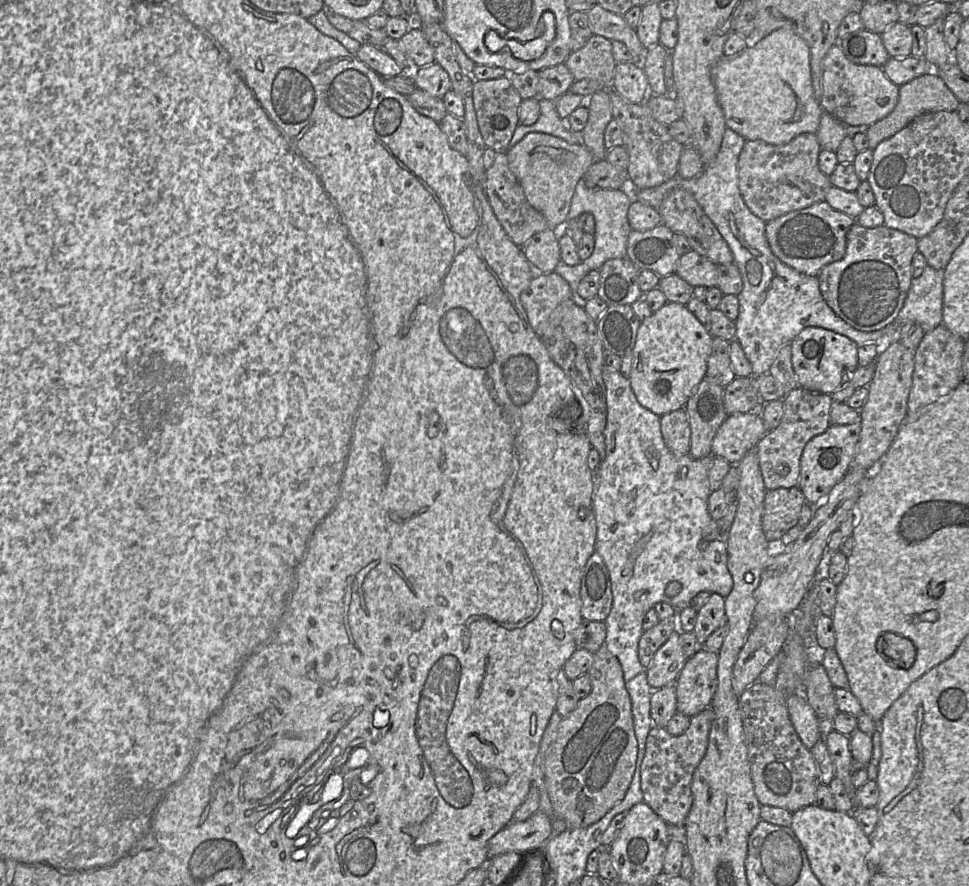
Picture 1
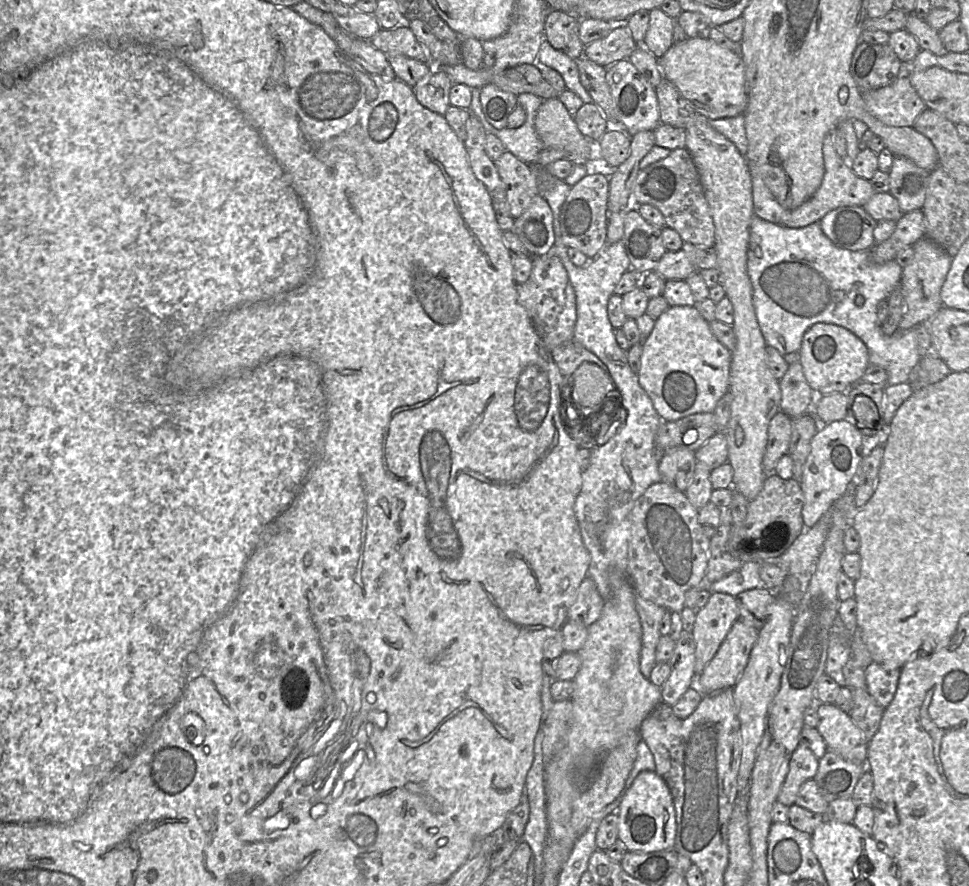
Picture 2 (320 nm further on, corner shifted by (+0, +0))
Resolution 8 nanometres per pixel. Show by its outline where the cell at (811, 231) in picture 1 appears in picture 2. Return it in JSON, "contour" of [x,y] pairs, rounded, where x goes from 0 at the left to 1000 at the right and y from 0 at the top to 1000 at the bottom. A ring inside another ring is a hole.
{"contour":[[[870,233],[849,244],[845,253],[863,278],[879,283],[899,281],[903,273],[902,248],[890,233]]]}

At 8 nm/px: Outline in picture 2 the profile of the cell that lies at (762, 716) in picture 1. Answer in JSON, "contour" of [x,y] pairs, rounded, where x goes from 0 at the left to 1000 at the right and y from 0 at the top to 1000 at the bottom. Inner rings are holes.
{"contour":[[[824,841],[819,847],[814,869],[802,900],[802,905],[816,911],[820,907],[828,885],[839,879],[843,872],[845,857],[831,841]]]}

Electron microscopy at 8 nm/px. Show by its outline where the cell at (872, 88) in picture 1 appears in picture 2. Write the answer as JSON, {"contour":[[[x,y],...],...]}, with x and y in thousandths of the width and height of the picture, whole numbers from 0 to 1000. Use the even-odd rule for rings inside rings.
{"contour":[[[933,81],[921,95],[898,103],[890,103],[895,124],[910,139],[923,143],[942,142],[946,132],[957,122]]]}

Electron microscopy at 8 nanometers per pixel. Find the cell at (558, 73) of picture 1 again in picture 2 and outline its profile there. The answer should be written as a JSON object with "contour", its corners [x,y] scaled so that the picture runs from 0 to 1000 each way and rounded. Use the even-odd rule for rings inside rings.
{"contour":[[[632,27],[627,40],[603,53],[602,62],[626,77],[639,68],[648,67],[657,52],[646,27]]]}

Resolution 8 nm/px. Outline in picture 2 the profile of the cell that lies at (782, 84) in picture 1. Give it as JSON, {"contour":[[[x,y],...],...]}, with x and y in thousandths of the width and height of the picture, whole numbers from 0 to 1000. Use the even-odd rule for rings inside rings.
{"contour":[[[730,41],[709,42],[702,49],[695,49],[688,59],[679,67],[684,86],[711,114],[717,125],[730,134],[757,132],[768,129],[771,119],[769,100],[769,73],[765,62],[744,53]]]}

